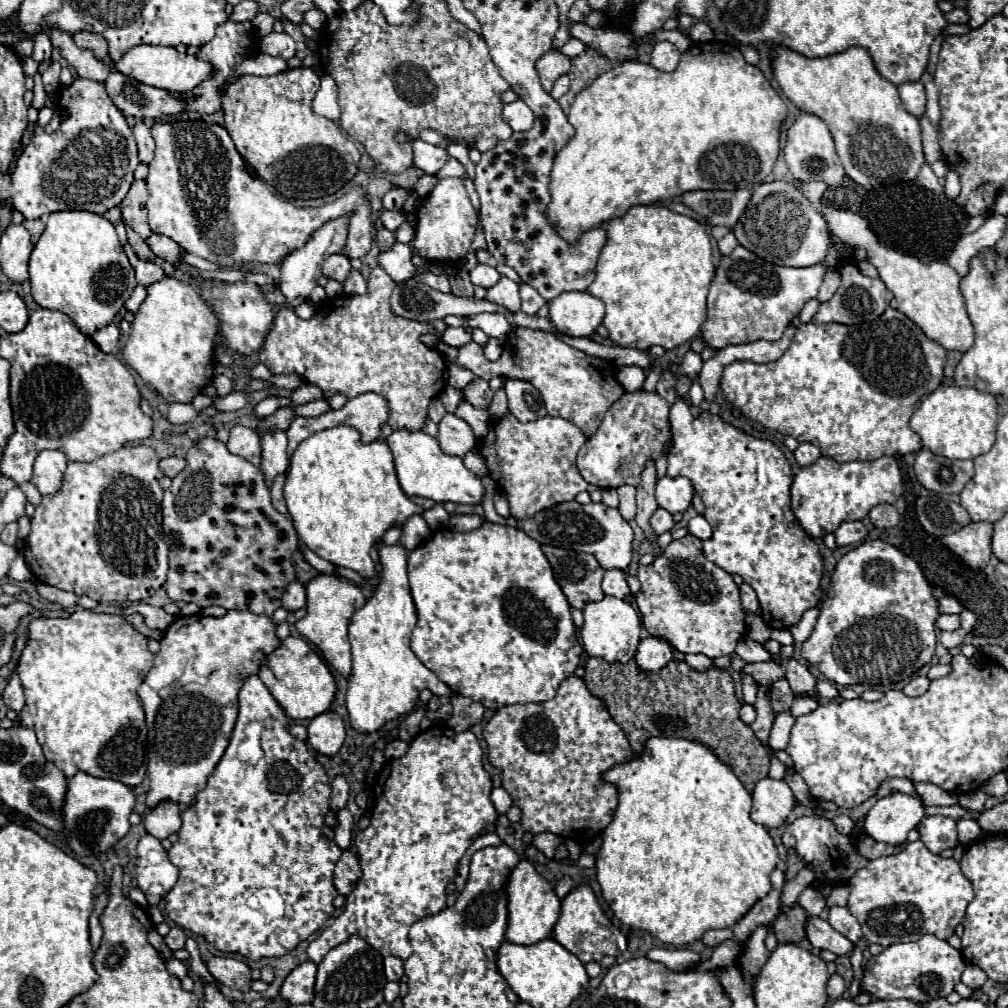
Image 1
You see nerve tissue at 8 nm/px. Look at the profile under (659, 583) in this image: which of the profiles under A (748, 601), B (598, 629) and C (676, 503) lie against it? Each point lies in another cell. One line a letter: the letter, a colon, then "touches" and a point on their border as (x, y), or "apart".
A: touches (740, 600)
B: touches (639, 614)
C: apart

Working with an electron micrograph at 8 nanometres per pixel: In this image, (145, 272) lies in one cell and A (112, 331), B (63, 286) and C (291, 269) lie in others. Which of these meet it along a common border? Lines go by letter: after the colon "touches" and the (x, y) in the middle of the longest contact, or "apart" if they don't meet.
A: apart
B: touches (130, 264)
C: apart

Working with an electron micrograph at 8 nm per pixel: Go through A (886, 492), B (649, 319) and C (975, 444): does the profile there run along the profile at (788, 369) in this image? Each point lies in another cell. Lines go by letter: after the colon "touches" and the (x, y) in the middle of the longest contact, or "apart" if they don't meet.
A: touches (858, 459)
B: apart
C: touches (914, 411)

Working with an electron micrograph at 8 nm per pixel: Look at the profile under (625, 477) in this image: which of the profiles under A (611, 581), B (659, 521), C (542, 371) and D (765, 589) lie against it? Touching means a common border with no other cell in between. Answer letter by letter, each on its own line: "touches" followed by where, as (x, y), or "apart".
A: apart
B: apart
C: touches (604, 415)
D: touches (669, 423)

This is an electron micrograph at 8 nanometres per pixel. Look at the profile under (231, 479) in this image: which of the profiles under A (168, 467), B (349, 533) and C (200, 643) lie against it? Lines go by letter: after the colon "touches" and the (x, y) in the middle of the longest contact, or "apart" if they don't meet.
A: touches (182, 469)
B: touches (294, 528)
C: touches (250, 612)

